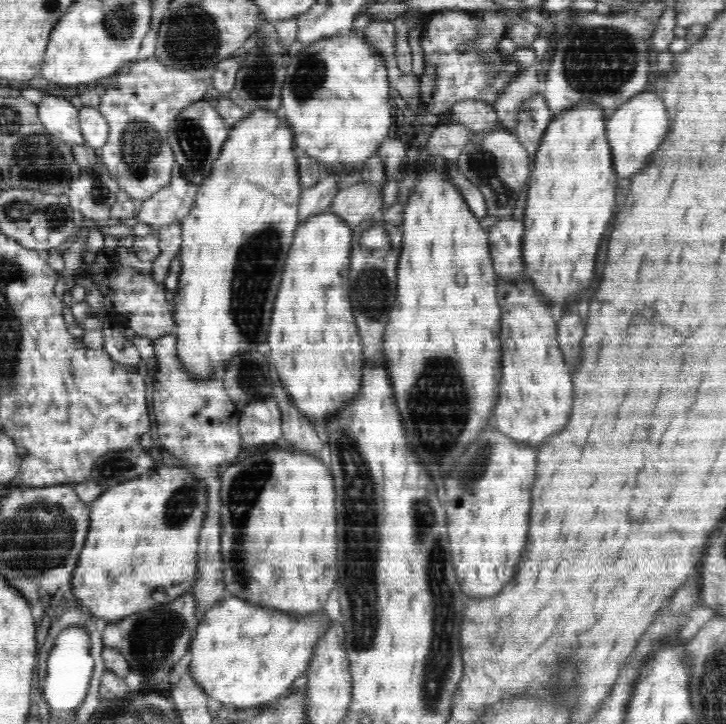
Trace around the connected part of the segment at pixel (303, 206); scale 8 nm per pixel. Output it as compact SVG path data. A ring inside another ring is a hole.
M322 175L321 179L311 187L302 189L298 204L298 218L305 221L318 213L330 209L334 196L338 194L338 175Z

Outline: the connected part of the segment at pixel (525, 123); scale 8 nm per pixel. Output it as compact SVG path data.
M543 92L528 97L521 104L514 130L523 148L530 154L534 154L540 148L545 128L552 117Z

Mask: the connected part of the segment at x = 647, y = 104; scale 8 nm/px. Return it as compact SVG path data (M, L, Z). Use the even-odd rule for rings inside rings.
M644 91L620 105L606 122L606 138L611 149L617 178L630 178L648 166L654 152L663 144L670 130L670 118L660 97L654 91Z

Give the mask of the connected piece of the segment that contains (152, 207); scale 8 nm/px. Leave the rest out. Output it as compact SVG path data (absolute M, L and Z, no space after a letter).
M177 169L168 186L143 201L137 216L140 225L158 230L167 224L180 223L194 206L197 192L198 185L186 180Z

